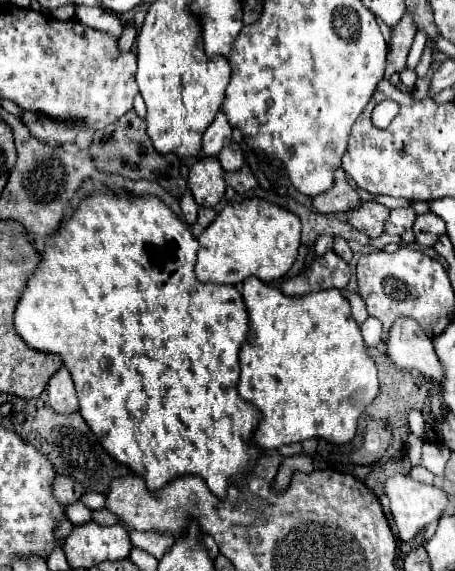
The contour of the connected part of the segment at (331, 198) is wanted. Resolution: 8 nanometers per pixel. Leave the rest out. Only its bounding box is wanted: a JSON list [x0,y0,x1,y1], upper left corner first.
[313,166,359,214]

